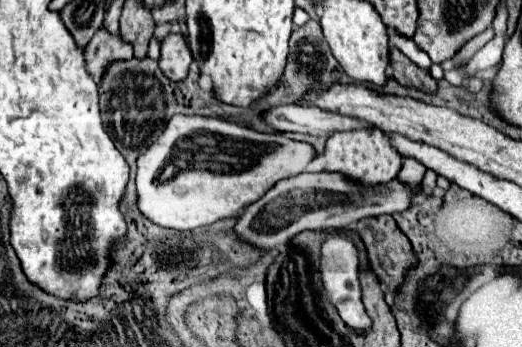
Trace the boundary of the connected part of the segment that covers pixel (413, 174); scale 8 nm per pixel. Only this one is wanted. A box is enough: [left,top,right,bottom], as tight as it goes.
[397,158,425,190]

